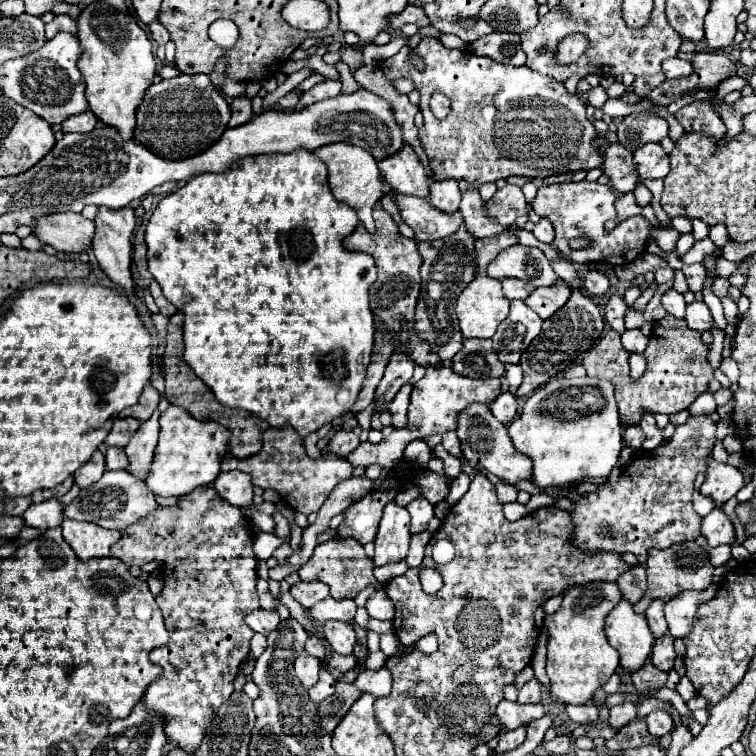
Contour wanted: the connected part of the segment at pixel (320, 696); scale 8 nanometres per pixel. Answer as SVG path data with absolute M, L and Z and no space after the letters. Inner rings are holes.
M325 663L321 665L321 673L319 673L319 681L317 685L313 685L309 689L309 697L315 701L315 703L321 703L323 699L331 697L335 693L335 681L331 677L331 673L325 669Z

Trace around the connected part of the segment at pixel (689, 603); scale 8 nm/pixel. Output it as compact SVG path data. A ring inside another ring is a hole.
M713 583L705 593L681 593L673 601L665 603L665 619L669 625L669 633L675 639L683 639L691 633L695 611L699 609L699 603L711 599L717 593L717 585Z

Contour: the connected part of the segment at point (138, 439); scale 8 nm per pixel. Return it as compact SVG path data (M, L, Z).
M155 411L149 421L141 423L139 431L131 437L129 445L125 447L125 453L129 459L127 473L131 473L143 481L147 479L147 473L151 471L157 437L159 437L159 411Z

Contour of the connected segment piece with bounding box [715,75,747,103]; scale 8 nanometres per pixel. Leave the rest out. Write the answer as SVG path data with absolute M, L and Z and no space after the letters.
M733 75L733 77L727 77L727 79L723 79L719 85L717 85L717 97L715 97L715 101L719 103L719 101L723 101L723 97L727 95L727 93L731 93L731 91L741 91L743 89L743 85L745 85L747 81L743 79L743 77L739 77L739 75Z

